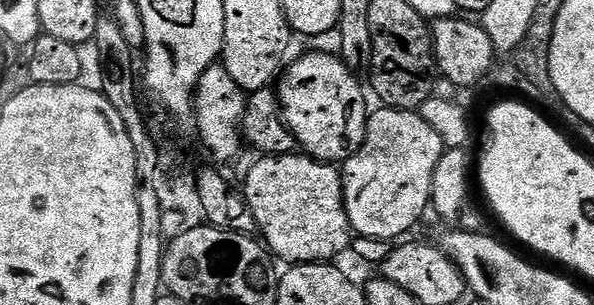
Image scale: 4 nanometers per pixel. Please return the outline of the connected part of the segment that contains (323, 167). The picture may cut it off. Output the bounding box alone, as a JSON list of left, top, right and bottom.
[241,152,353,264]

